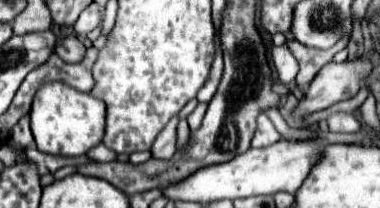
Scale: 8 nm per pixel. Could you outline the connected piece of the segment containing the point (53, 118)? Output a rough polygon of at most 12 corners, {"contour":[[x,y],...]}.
{"contour":[[64,81],[36,91],[38,151],[76,157],[104,135],[104,101]]}

